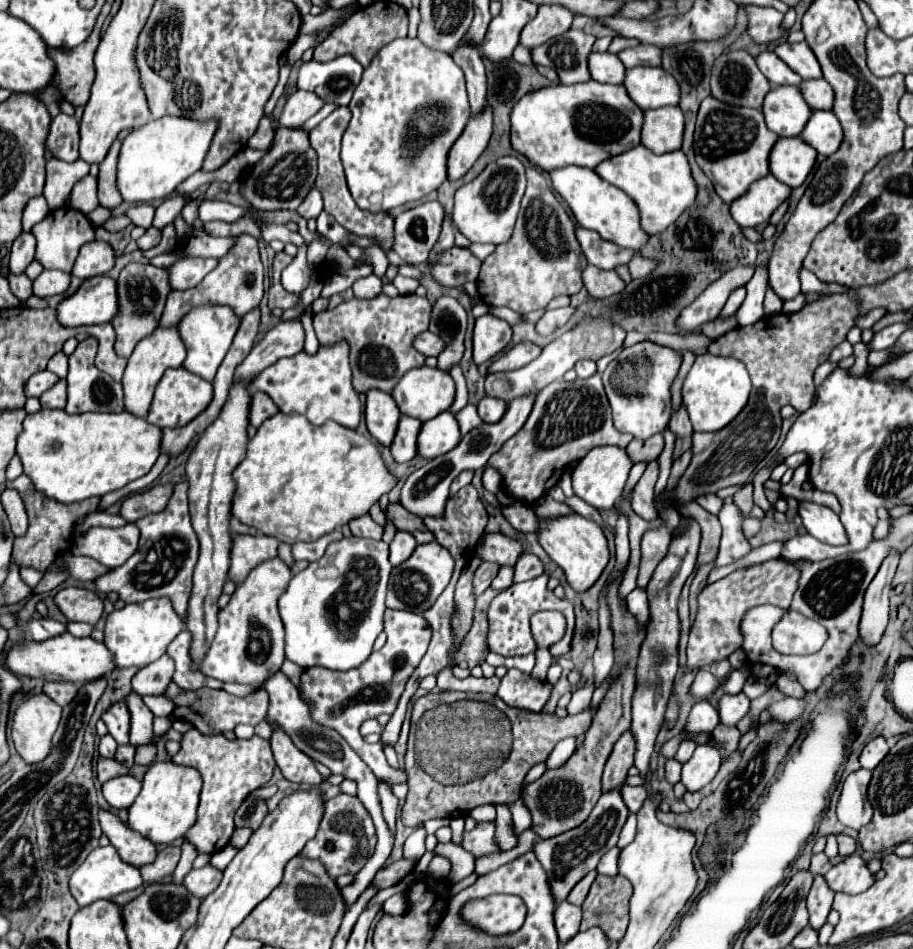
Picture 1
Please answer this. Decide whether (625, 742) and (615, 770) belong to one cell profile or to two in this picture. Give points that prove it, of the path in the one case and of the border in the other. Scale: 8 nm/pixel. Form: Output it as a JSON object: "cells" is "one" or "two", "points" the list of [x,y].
{"cells":"one","points":[[618,755]]}

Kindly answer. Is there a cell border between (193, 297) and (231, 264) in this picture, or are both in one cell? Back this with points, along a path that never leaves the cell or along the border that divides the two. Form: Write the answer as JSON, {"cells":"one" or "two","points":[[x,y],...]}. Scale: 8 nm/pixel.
{"cells":"one","points":[[210,280]]}

